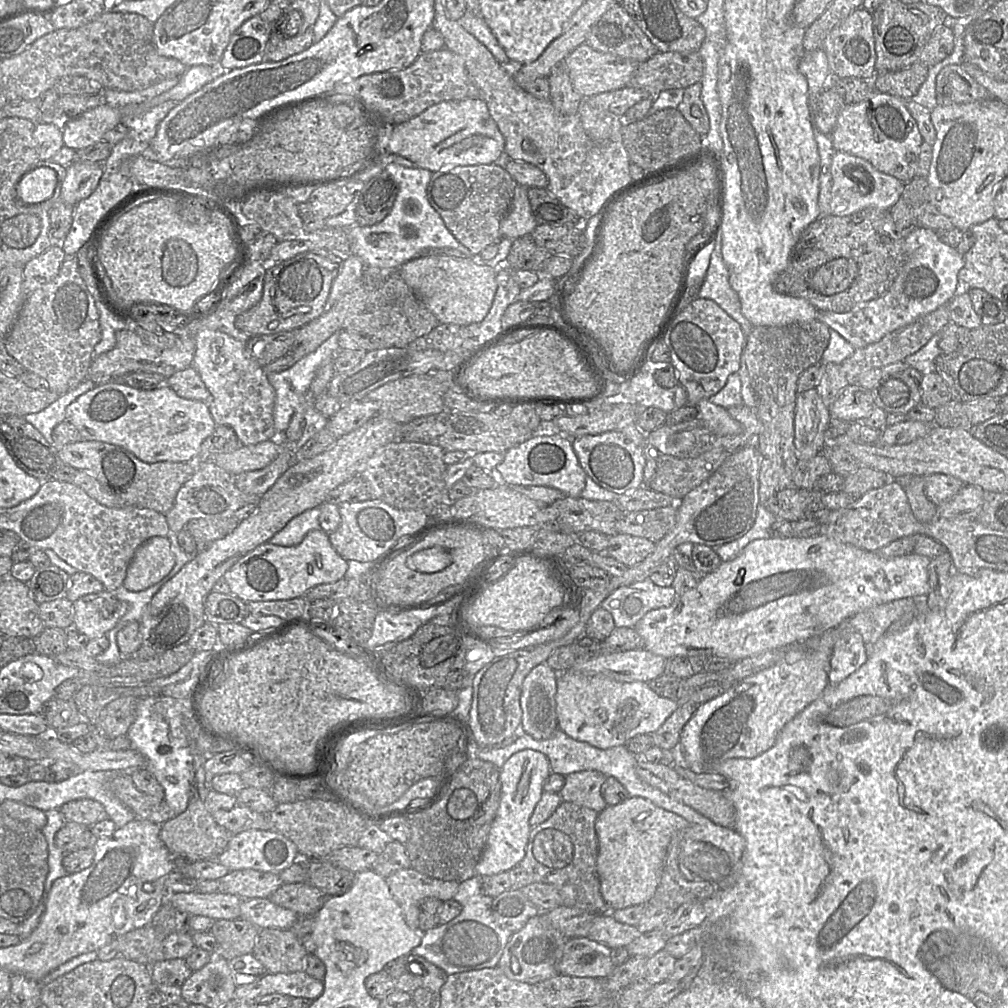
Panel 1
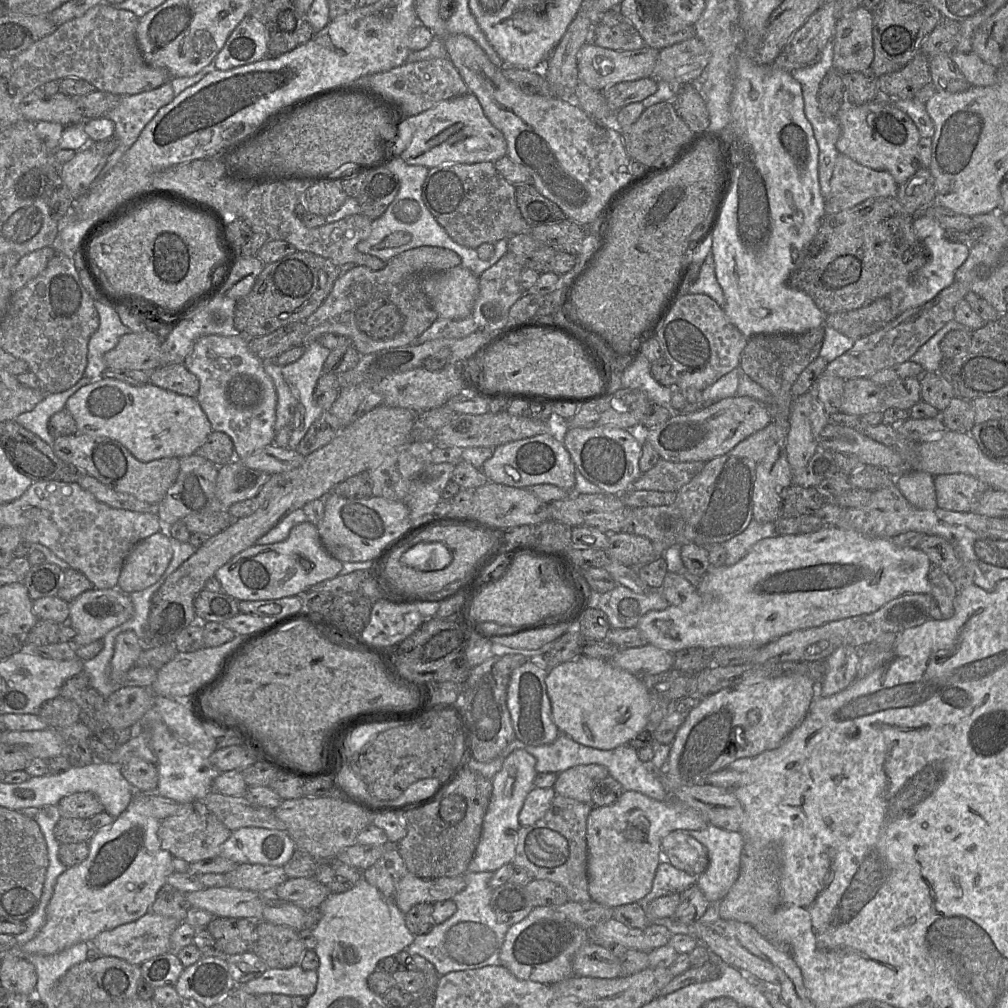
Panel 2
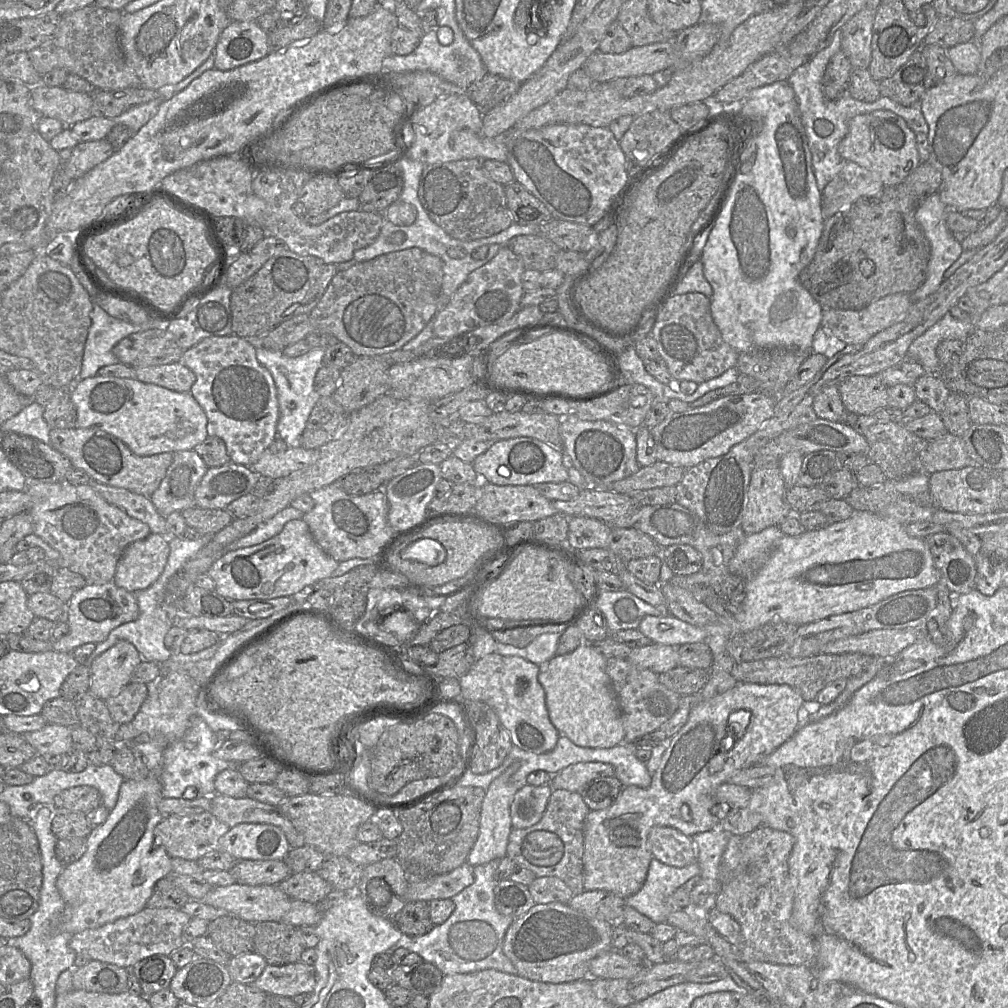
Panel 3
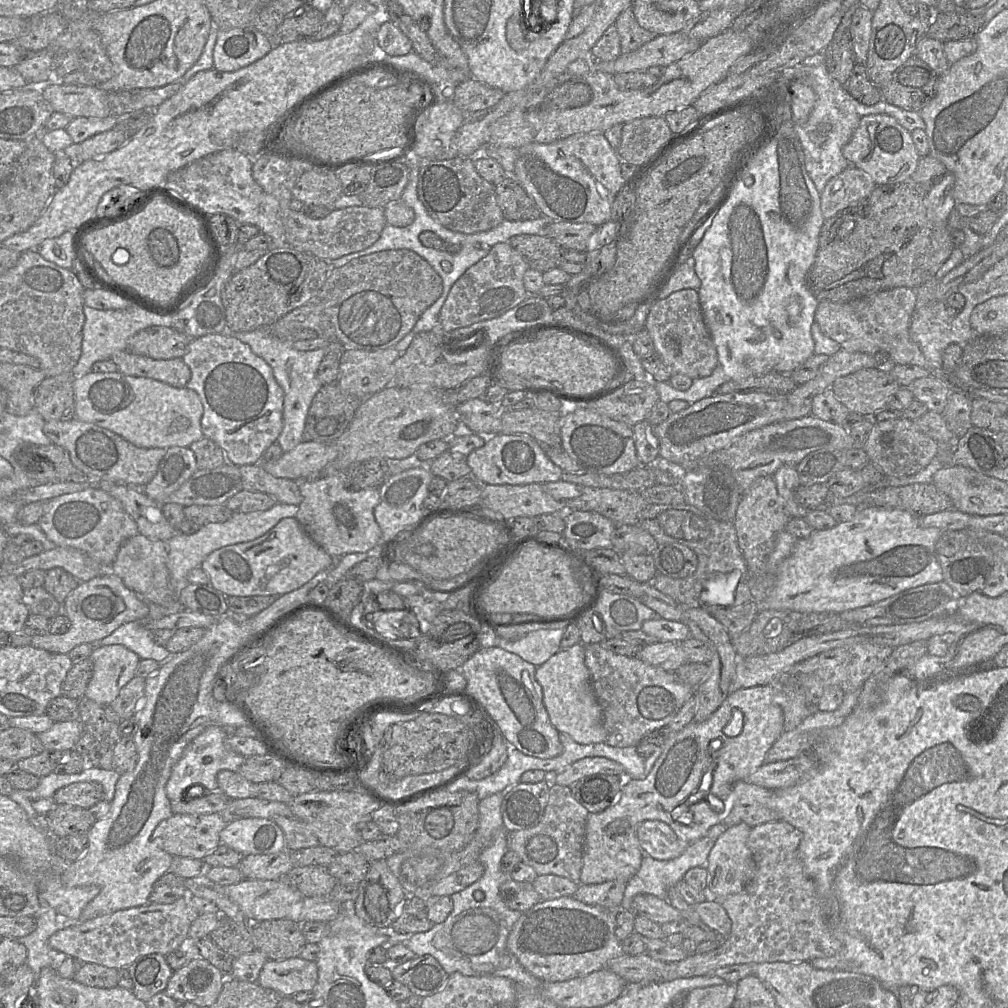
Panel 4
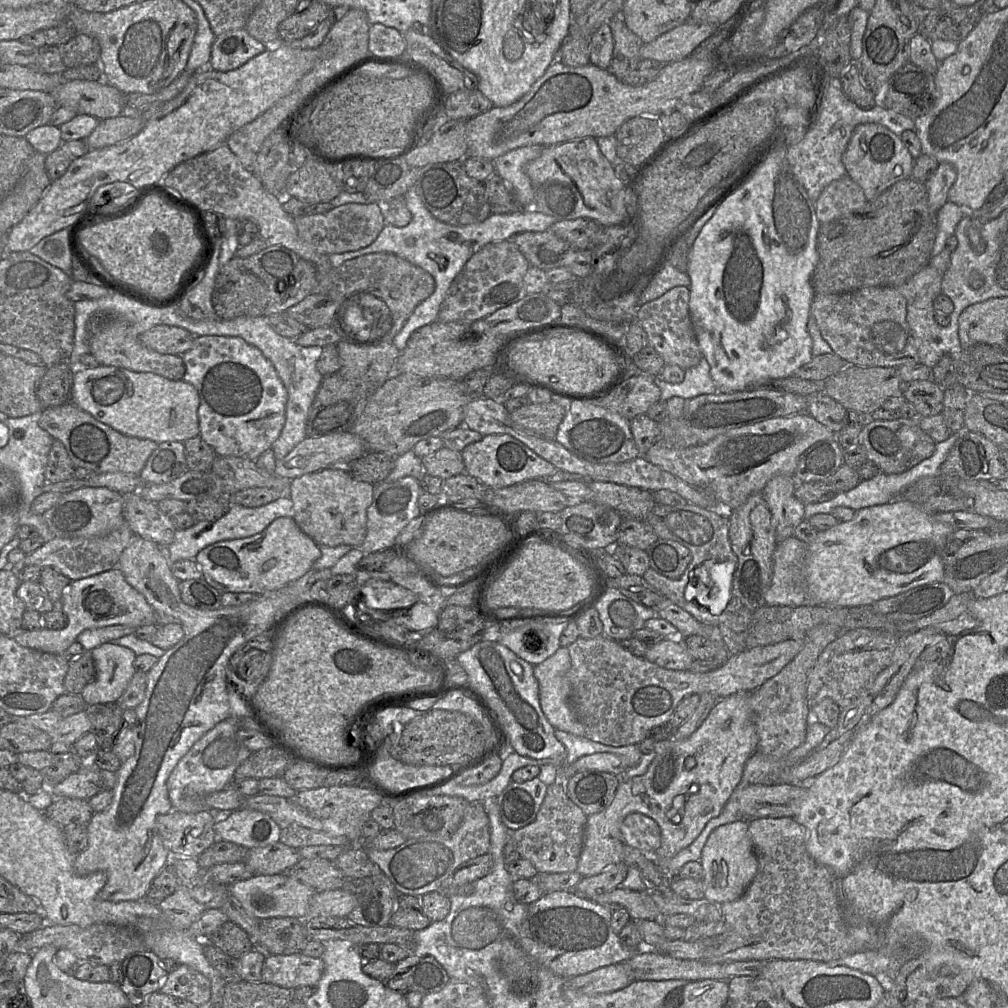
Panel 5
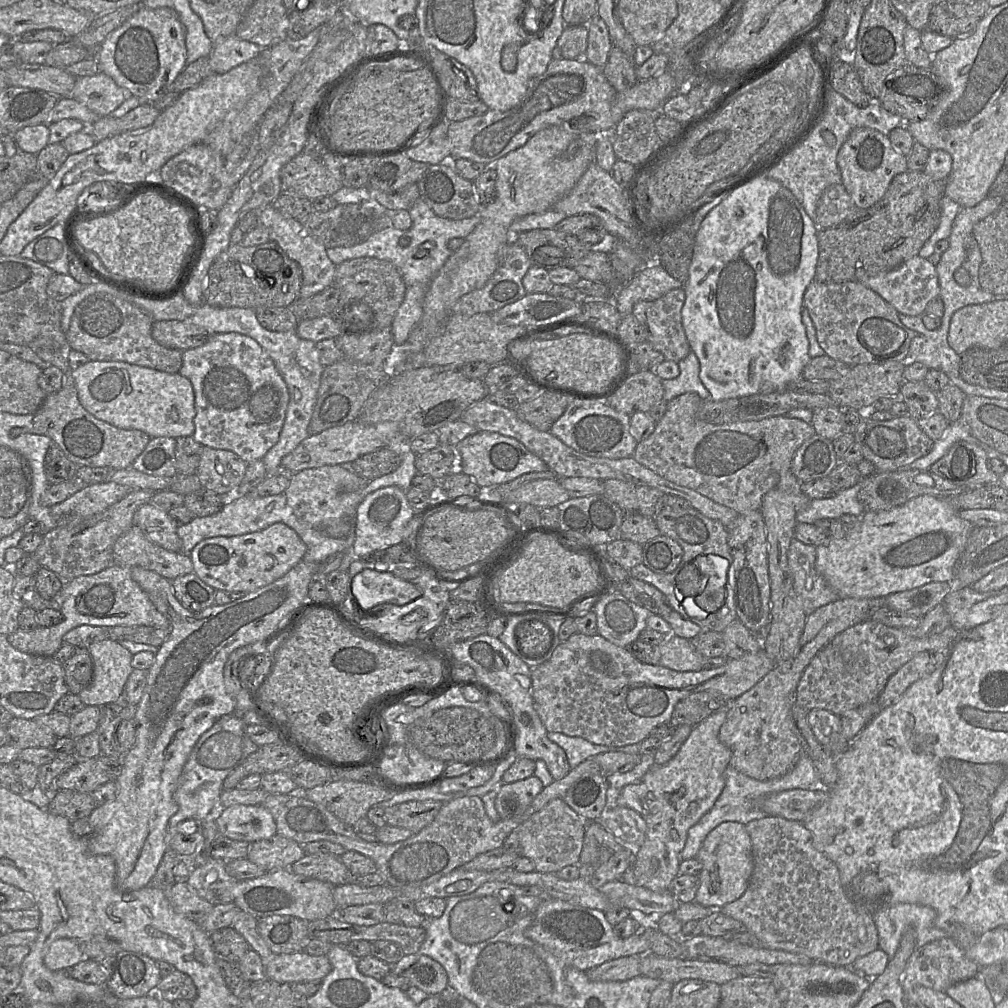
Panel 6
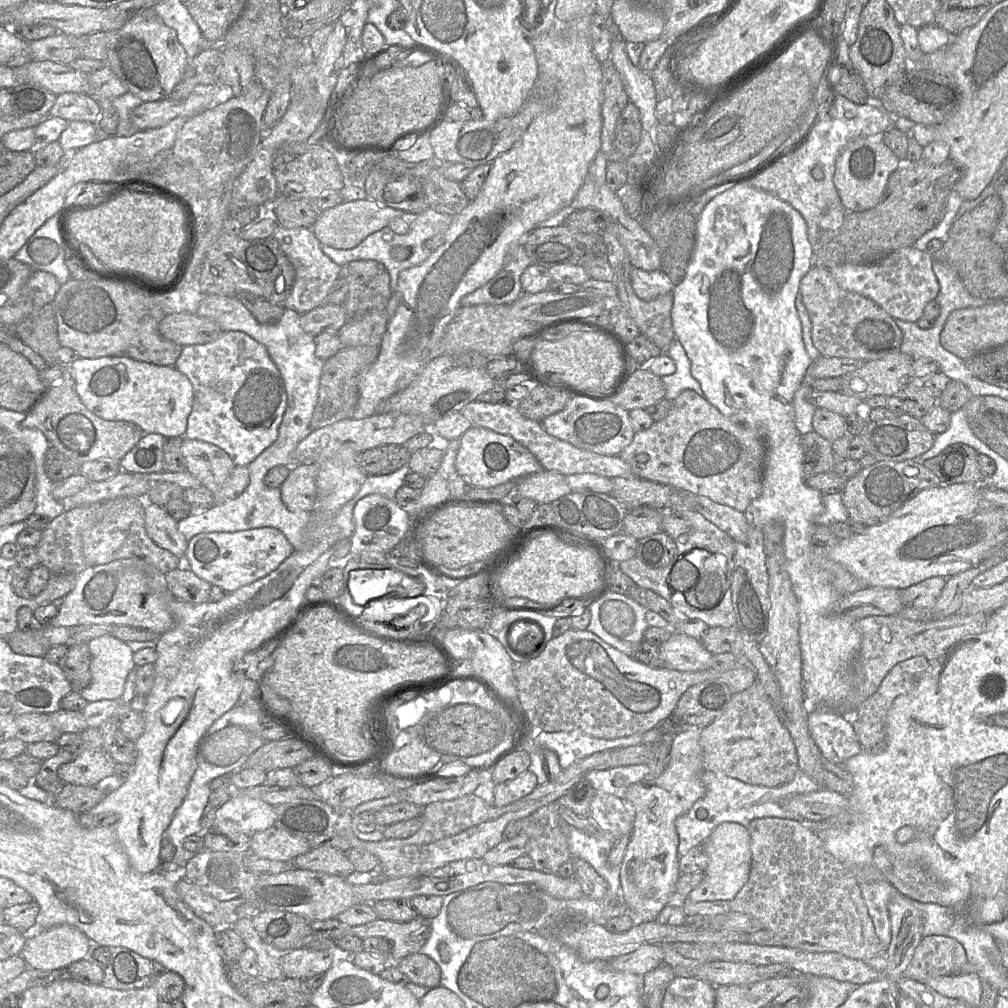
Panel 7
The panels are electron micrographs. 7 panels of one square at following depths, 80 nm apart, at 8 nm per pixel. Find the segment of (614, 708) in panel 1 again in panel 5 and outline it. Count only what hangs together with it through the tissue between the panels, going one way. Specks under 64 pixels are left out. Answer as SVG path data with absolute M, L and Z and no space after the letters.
M559 647L552 656L533 667L533 675L539 685L540 707L548 722L557 730L584 737L585 726L578 720L571 705L571 685L567 679L570 667L568 648Z

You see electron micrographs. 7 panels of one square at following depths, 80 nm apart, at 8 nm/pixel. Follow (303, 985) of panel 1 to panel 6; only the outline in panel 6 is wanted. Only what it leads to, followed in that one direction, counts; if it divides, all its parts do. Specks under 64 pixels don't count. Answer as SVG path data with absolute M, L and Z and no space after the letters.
M305 951L273 956L264 965L265 978L279 983L322 981L331 969L327 955L312 956Z

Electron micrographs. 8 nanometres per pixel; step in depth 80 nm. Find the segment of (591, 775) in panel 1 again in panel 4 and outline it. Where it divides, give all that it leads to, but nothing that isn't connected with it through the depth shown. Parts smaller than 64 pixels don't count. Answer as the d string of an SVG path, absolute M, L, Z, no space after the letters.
M586 757L574 762L558 773L555 783L570 787L578 780L593 774L608 774L624 777L624 768L618 762L605 757Z

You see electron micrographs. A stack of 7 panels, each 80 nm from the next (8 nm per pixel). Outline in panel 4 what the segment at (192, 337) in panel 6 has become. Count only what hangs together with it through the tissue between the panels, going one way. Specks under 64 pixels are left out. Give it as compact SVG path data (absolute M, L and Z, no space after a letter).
M150 326L127 342L127 350L152 359L182 358L191 339L178 330L165 326Z

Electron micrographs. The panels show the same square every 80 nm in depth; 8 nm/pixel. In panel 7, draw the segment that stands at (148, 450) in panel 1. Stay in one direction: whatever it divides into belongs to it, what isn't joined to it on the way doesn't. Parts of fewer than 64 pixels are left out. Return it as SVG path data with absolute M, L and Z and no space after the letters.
M101 357L96 359L80 358L70 365L73 378L75 380L75 389L82 403L96 416L109 421L127 421L134 423L142 428L145 433L161 434L166 439L174 437L185 437L188 417L192 411L193 388L190 380L172 366L158 366L155 364L134 360L128 357Z

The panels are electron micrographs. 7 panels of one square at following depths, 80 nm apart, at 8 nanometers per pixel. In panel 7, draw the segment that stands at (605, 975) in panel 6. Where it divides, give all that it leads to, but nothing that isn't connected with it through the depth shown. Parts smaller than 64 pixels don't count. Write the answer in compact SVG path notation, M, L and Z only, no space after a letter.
M643 945L637 950L611 960L611 966L622 972L644 975L663 963L661 945Z

